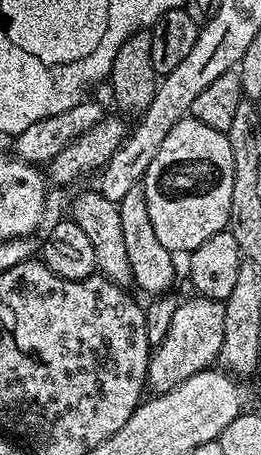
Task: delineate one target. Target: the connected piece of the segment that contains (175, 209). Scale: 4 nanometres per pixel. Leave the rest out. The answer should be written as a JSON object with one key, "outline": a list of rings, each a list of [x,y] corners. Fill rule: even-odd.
{"outline":[[[192,118],[175,122],[151,166],[147,166],[143,181],[147,214],[151,214],[159,243],[171,253],[188,254],[203,246],[211,234],[226,231],[234,178],[235,162],[226,133],[211,130],[211,126]]]}

